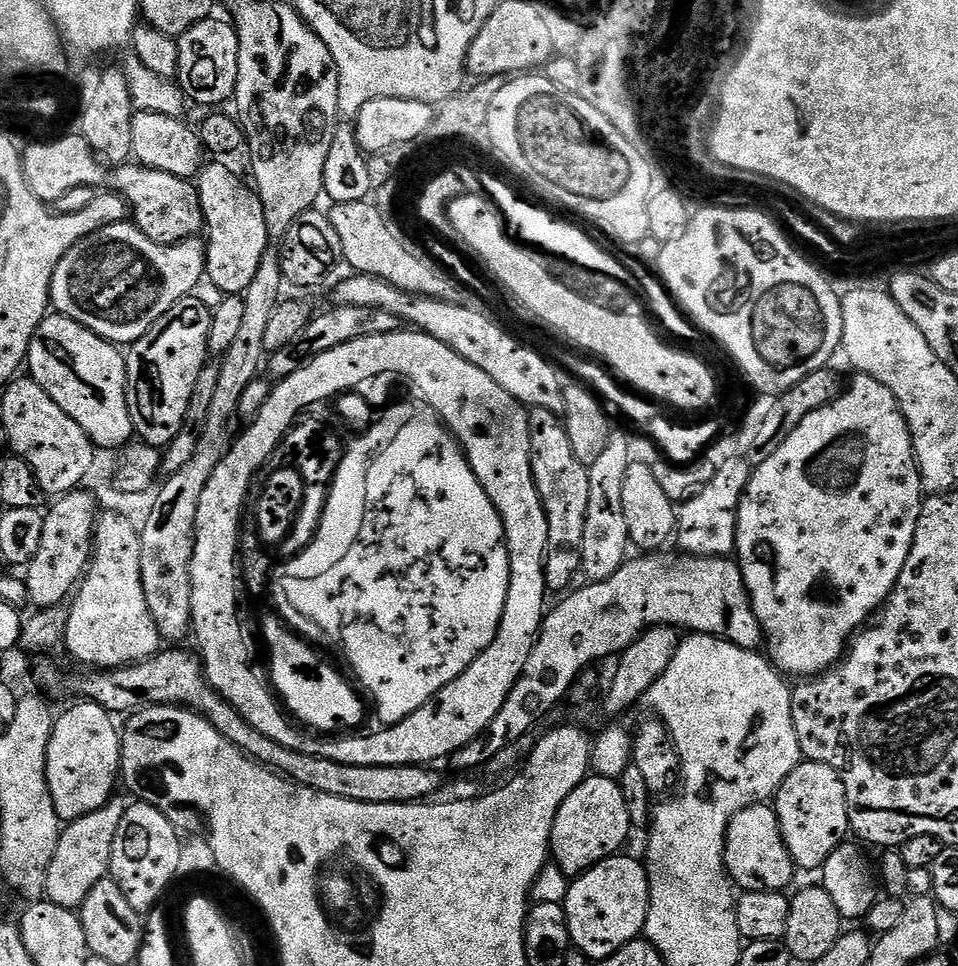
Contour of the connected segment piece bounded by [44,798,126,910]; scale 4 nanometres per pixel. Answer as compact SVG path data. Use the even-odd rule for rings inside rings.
M113 798L94 810L94 814L71 821L61 831L58 850L54 850L54 858L46 874L44 890L47 899L63 908L78 910L86 902L86 894L90 894L98 882L106 879L112 866L114 834L122 822L125 807L125 801Z

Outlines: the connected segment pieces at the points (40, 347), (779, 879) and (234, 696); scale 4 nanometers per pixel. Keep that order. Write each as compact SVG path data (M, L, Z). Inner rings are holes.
M49 314L44 317L38 330L32 335L32 341L28 347L28 359L26 368L29 368L31 379L50 394L78 426L82 426L84 433L92 439L97 449L113 448L119 450L133 439L134 429L130 410L128 409L128 382L130 379L130 364L124 361L124 356L119 347L111 344L109 340L103 340L98 334L94 334L86 326L74 322L69 316Z
M771 803L746 806L746 810L734 814L726 830L724 869L733 885L746 892L784 892L791 886L798 869L790 858L776 809Z
M397 330L390 334L374 334L366 338L358 338L346 342L342 346L334 346L334 350L326 350L326 354L318 354L306 366L302 366L298 370L294 370L294 374L287 376L285 380L279 381L269 391L266 402L261 406L260 411L251 417L248 429L241 434L240 437L231 441L228 452L220 460L220 465L214 470L214 474L210 474L210 478L206 482L206 490L202 490L202 498L198 502L198 518L196 519L196 545L194 546L194 554L192 555L192 627L191 631L196 632L196 640L200 643L198 655L204 666L204 675L208 678L208 683L212 685L215 692L219 692L220 696L230 702L230 706L234 706L234 710L238 710L238 714L242 714L242 718L246 718L246 722L250 722L250 726L254 726L254 730L259 730L261 734L266 734L266 738L274 738L274 742L282 742L282 746L290 746L290 750L302 750L302 754L314 754L322 758L330 758L334 762L342 762L350 766L406 766L407 764L422 764L425 766L435 765L435 760L447 761L459 748L466 746L472 740L481 739L487 733L490 722L498 714L498 710L502 710L502 702L506 702L506 698L510 694L510 690L514 690L514 682L518 682L518 678L522 674L522 666L526 666L526 658L530 658L530 650L534 646L536 636L540 632L540 628L544 625L544 617L546 615L546 603L544 604L544 596L546 597L546 589L544 587L544 558L548 555L548 527L546 526L546 510L542 506L542 498L536 489L534 482L534 474L532 473L532 463L530 462L530 426L528 425L528 413L525 405L519 404L510 394L506 394L506 390L502 390L502 386L498 386L498 382L494 382L494 378L490 378L490 374L486 374L486 370L478 370L478 366L474 366L470 362L466 362L466 358L462 358L458 354L454 354L454 350L450 350L450 346L446 346L442 342L438 342L438 338L427 336L425 332L419 330ZM380 368L396 368L396 372L408 372L407 383L424 400L434 406L434 410L442 413L442 418L446 418L446 428L452 433L454 439L460 444L468 444L468 456L472 456L472 464L476 464L476 472L480 472L480 480L484 480L484 484L488 484L488 492L492 492L492 500L496 500L496 504L500 504L500 512L504 512L504 520L508 520L508 532L504 536L504 540L512 540L512 573L510 573L510 590L506 594L506 606L502 614L502 622L498 626L498 634L494 638L494 642L490 642L490 646L486 646L486 650L482 654L478 654L478 658L474 658L471 666L464 671L463 674L454 682L450 682L441 690L434 698L430 698L421 708L414 710L414 714L410 714L406 718L402 718L402 722L390 724L381 727L381 732L372 732L369 736L356 736L360 734L344 734L339 738L317 738L315 735L303 736L299 732L301 729L286 715L285 709L282 707L281 701L278 699L277 693L274 691L269 677L264 676L256 669L256 640L252 637L252 628L248 625L248 607L250 601L245 593L243 582L241 580L241 569L238 567L238 549L242 539L242 521L240 519L240 509L244 502L245 481L249 481L250 474L254 470L258 470L260 460L266 459L270 454L270 450L274 450L274 446L278 446L278 442L282 438L282 434L286 431L284 424L288 424L288 420L294 420L298 414L298 410L310 409L312 400L322 399L327 392L337 392L340 388L348 388L348 384L356 384L356 380L364 380L364 376L372 376L372 372L380 372Z

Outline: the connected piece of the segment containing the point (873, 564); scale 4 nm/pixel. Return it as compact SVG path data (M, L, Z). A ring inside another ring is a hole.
M863 374L853 377L849 388L847 385L846 390L841 391L839 396L821 403L818 410L806 414L806 418L798 422L798 430L794 430L790 438L786 438L786 442L778 446L778 450L774 450L774 455L766 458L766 462L753 467L750 482L740 499L734 556L742 570L742 578L746 582L748 597L752 600L752 609L760 623L766 648L768 644L767 655L771 663L789 677L811 678L835 668L840 663L852 637L883 609L888 595L894 590L906 566L906 558L910 558L910 550L916 537L922 503L922 481L920 467L916 465L912 432L908 429L899 402L894 398L894 394L890 394L890 390L886 390L886 386L882 386L882 382Z

